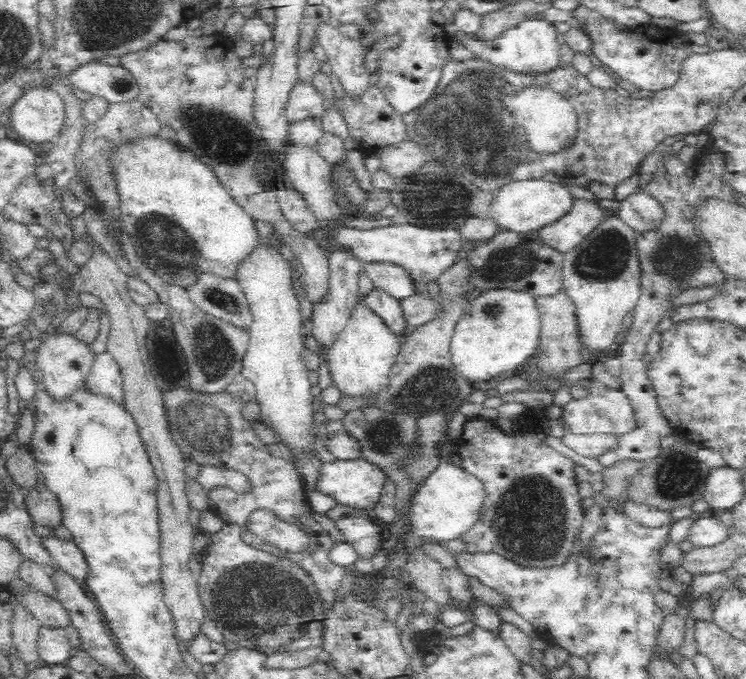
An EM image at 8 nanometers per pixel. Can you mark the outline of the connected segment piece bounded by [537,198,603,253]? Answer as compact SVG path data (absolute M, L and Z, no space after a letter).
M582 198L573 200L570 209L558 220L538 229L539 237L558 252L568 252L578 246L598 226L603 208Z

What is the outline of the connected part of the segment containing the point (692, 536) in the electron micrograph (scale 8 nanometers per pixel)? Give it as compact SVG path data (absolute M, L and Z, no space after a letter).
M702 517L693 520L688 528L686 540L692 543L694 547L716 546L729 538L727 526L714 517Z

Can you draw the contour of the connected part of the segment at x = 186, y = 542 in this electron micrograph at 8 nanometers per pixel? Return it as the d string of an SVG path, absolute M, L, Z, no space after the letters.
M96 245L94 256L73 274L76 292L90 292L100 298L109 313L110 330L105 351L120 365L123 378L123 405L135 418L139 435L149 454L158 479L157 503L161 535L161 574L164 603L172 611L177 626L177 638L184 648L194 634L200 633L205 615L198 595L197 582L189 570L194 536L198 529L189 521L189 505L184 486L184 451L171 435L173 419L166 408L163 390L154 380L149 363L148 333L150 319L142 305L136 304L128 294L126 275L115 261Z

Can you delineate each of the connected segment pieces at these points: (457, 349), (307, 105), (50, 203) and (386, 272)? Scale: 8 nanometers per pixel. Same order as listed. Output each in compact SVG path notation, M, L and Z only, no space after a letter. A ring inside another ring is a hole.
M500 289L481 292L471 300L454 324L450 336L450 360L468 382L491 381L513 374L538 351L540 319L528 293Z
M296 82L291 87L287 104L284 106L284 117L289 124L312 117L313 114L323 114L323 98L319 92L302 82Z
M33 178L24 180L8 197L3 216L20 224L36 223L50 228L64 246L72 246L72 230L64 213L63 204L49 188L36 185Z
M365 263L363 266L373 286L394 298L403 301L418 293L416 281L404 266L392 263Z

